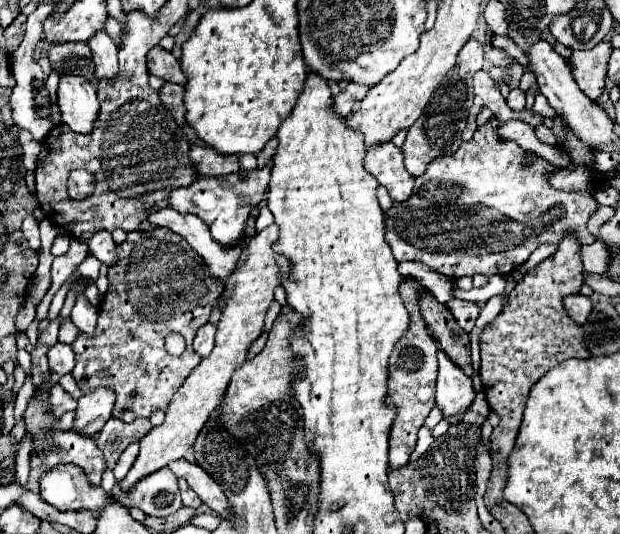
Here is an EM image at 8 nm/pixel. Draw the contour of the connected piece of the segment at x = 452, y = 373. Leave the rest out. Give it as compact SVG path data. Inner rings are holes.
M438 346L438 390L436 404L442 408L442 414L452 422L460 422L462 412L468 410L476 392L472 388L472 378L466 376L458 364L454 364L444 350Z

